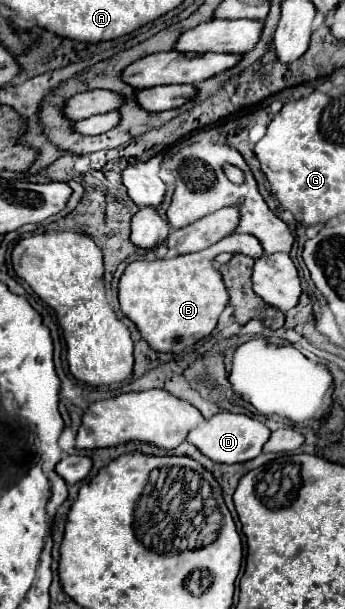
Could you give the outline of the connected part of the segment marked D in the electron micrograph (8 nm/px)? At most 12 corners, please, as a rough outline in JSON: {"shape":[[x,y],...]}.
{"shape":[[223,411],[187,435],[211,461],[255,459],[271,431]]}

